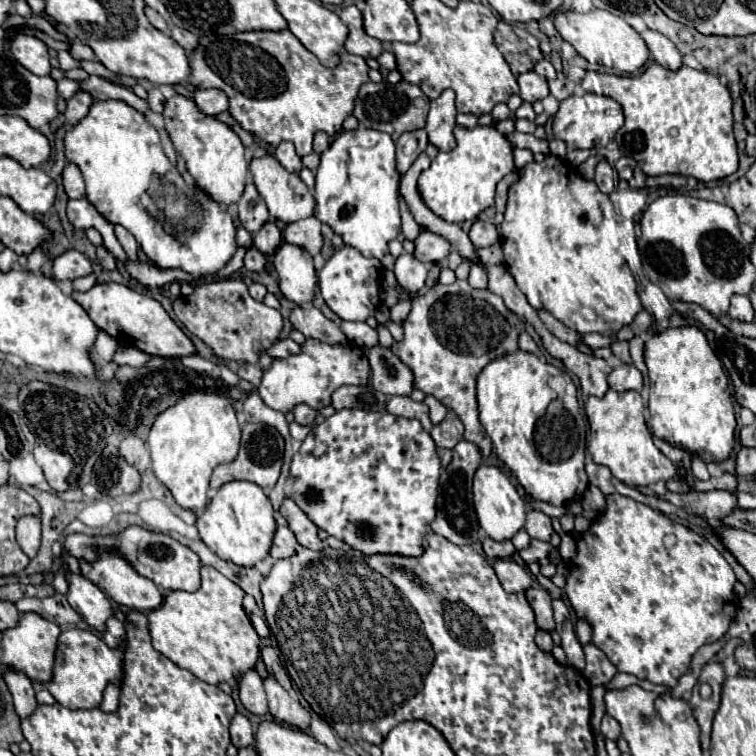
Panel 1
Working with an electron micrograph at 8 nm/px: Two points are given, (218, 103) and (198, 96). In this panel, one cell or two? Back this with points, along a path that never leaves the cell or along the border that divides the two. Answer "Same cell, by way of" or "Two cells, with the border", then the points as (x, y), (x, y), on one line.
Same cell, by way of (208, 96)

